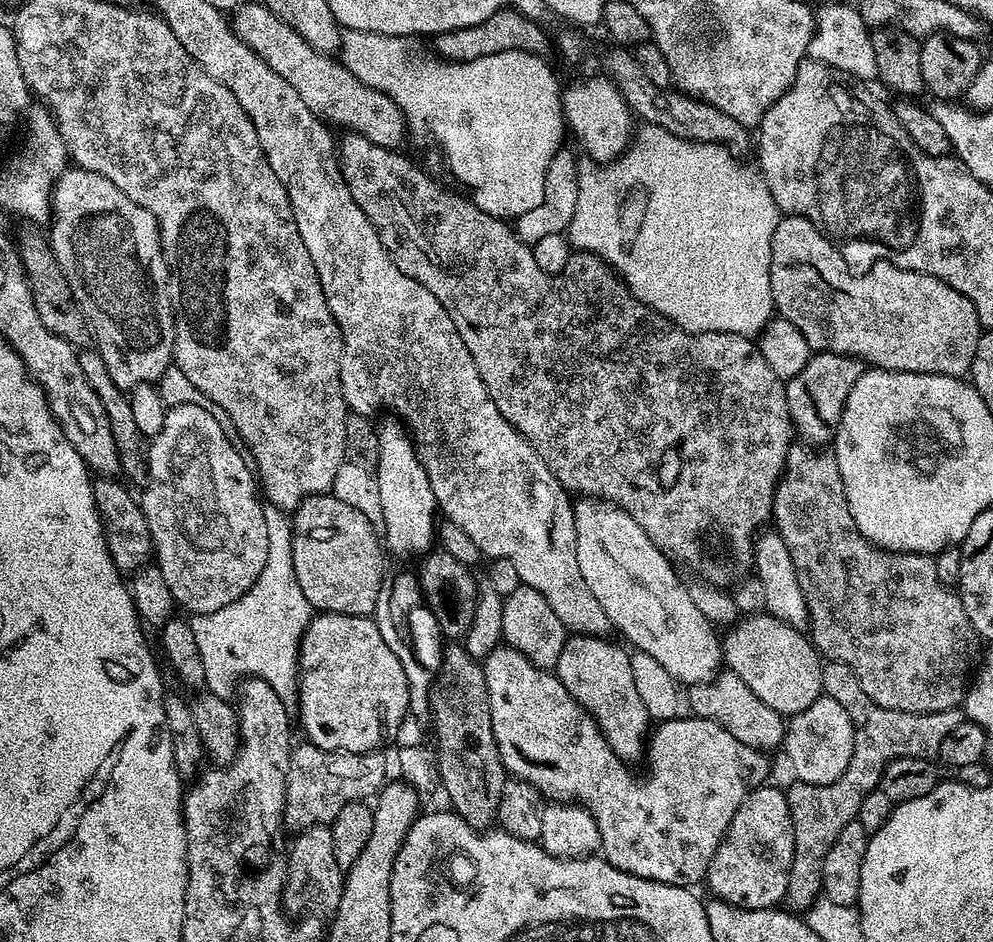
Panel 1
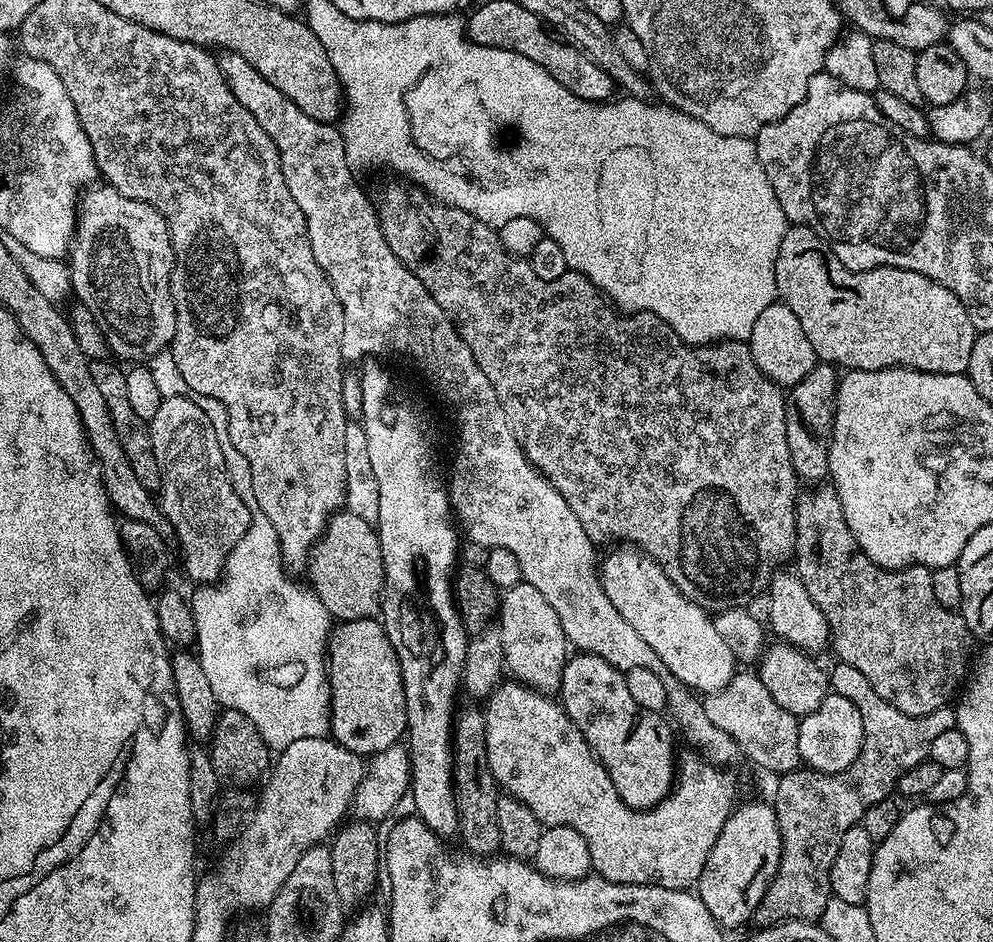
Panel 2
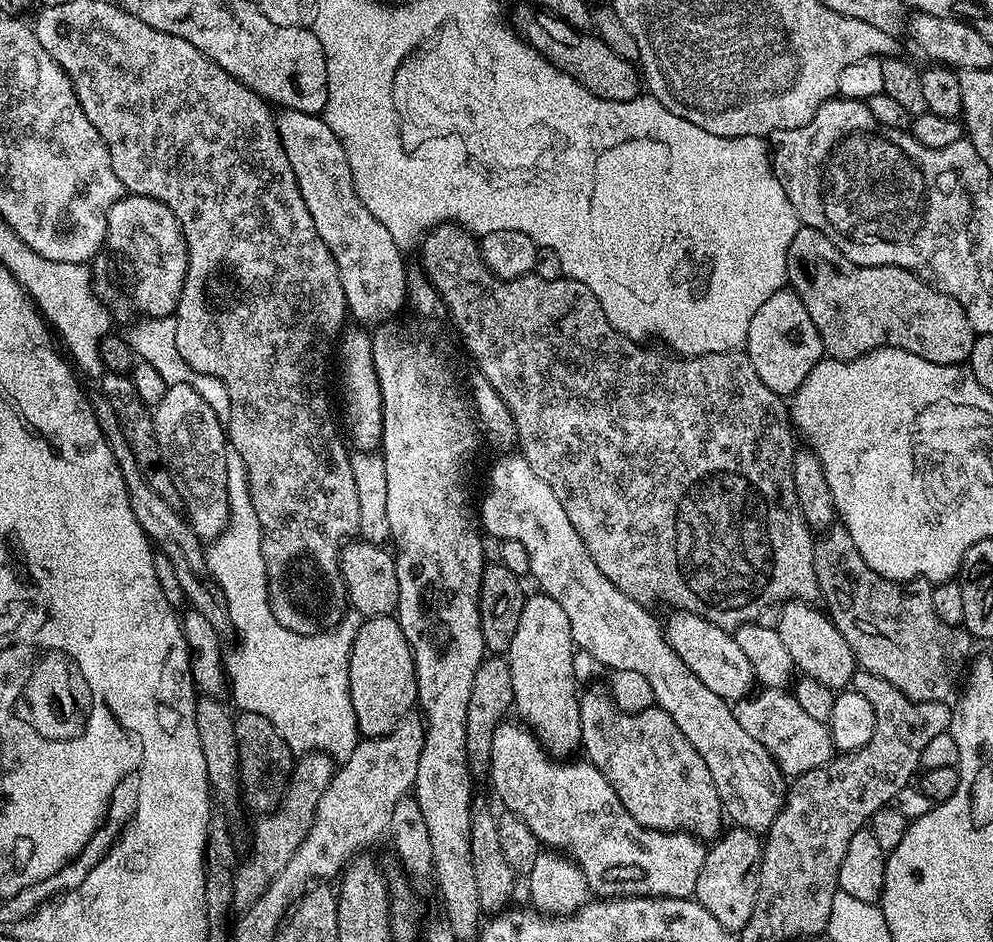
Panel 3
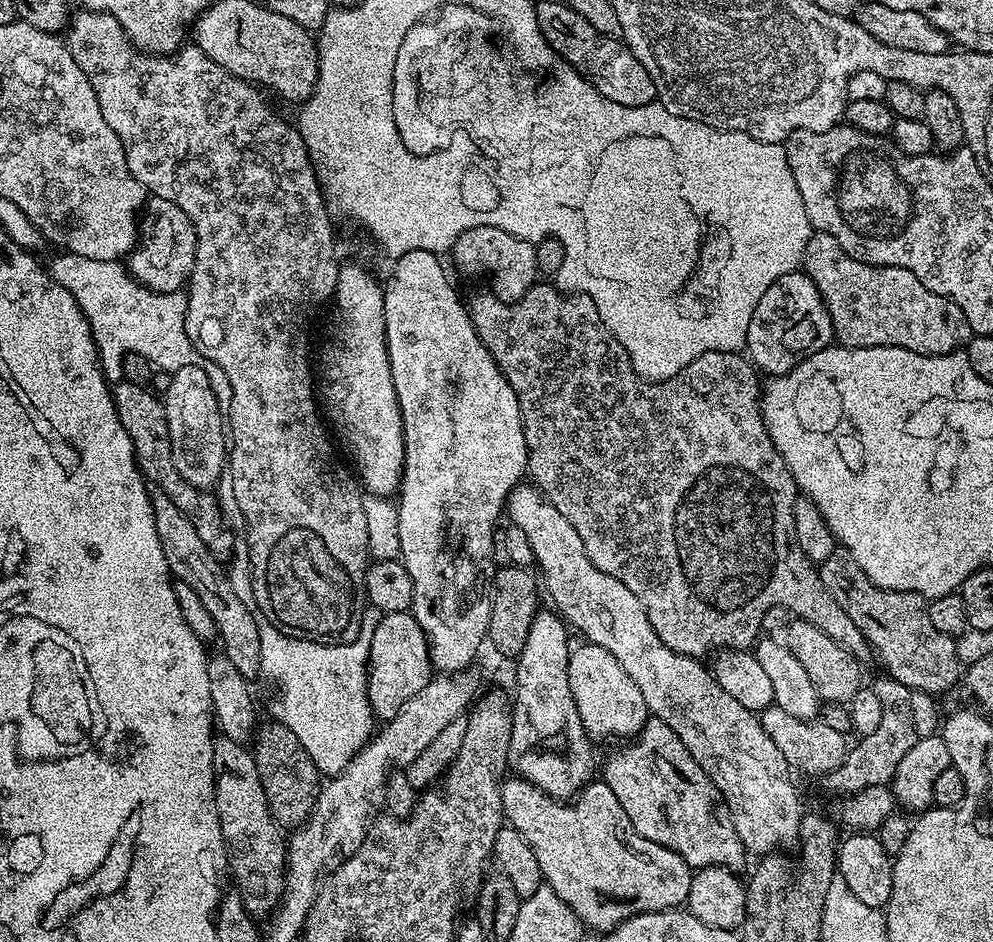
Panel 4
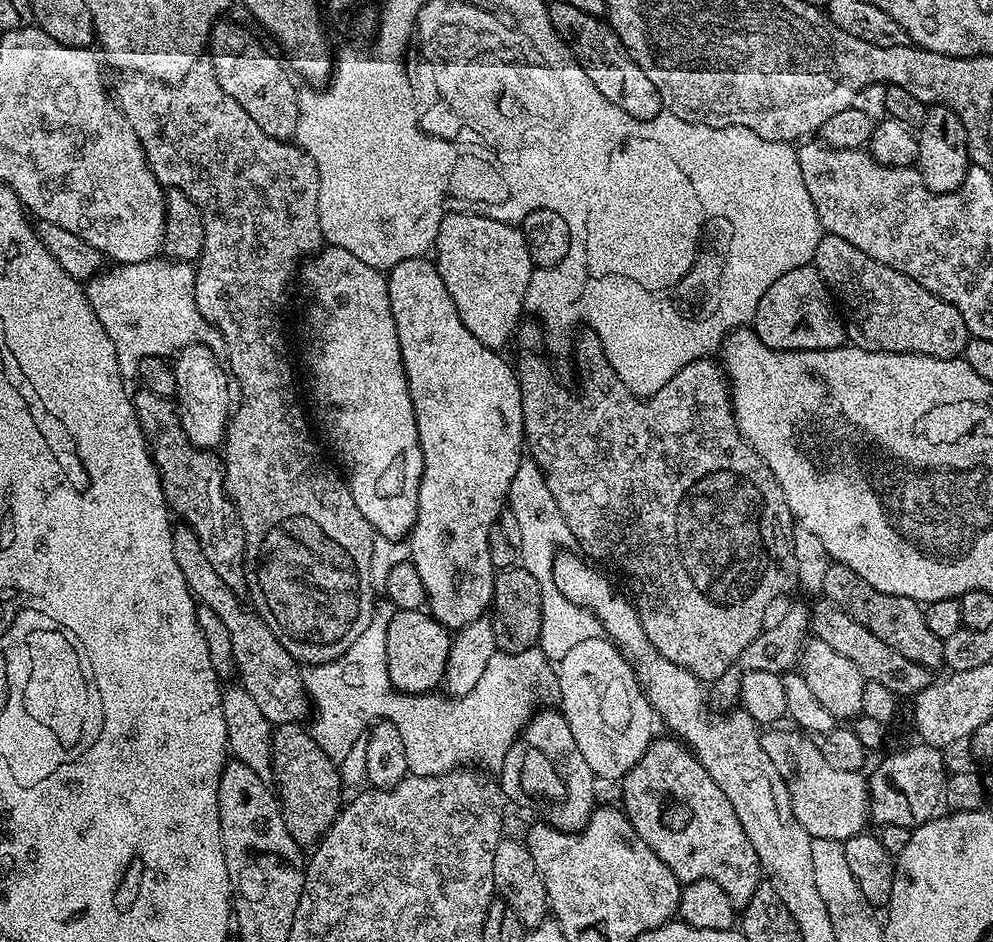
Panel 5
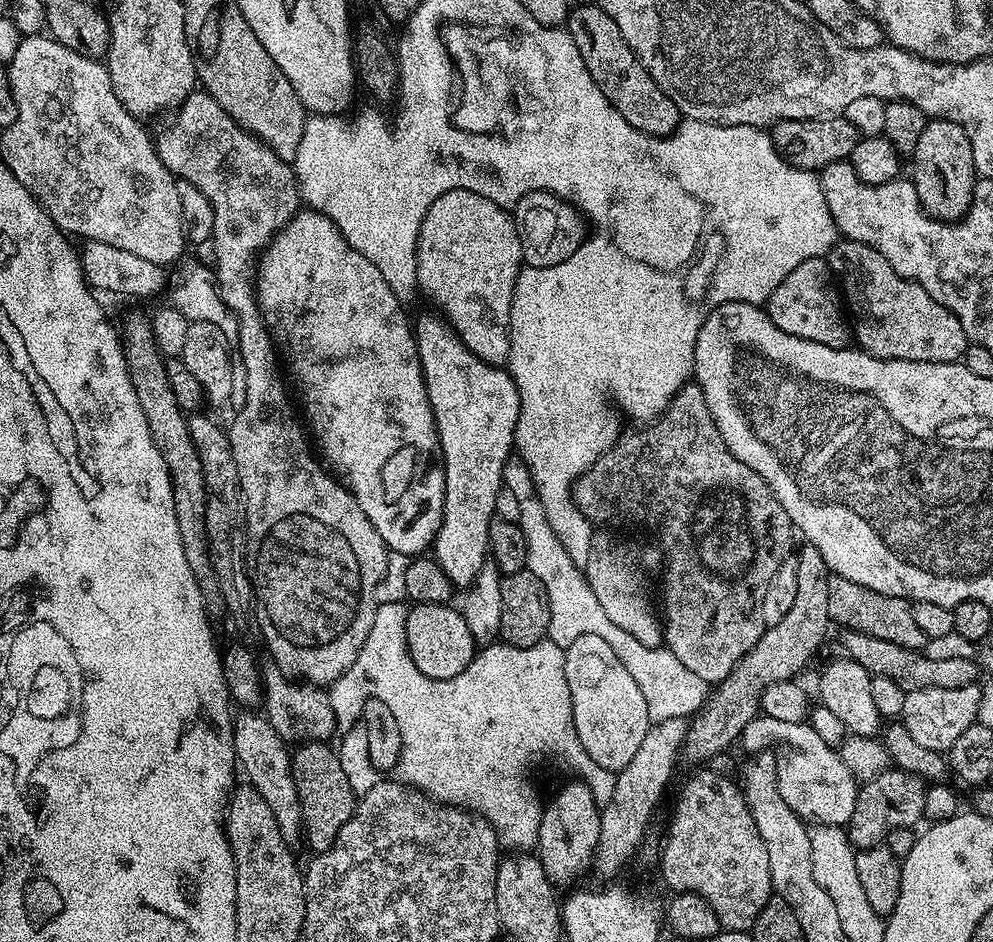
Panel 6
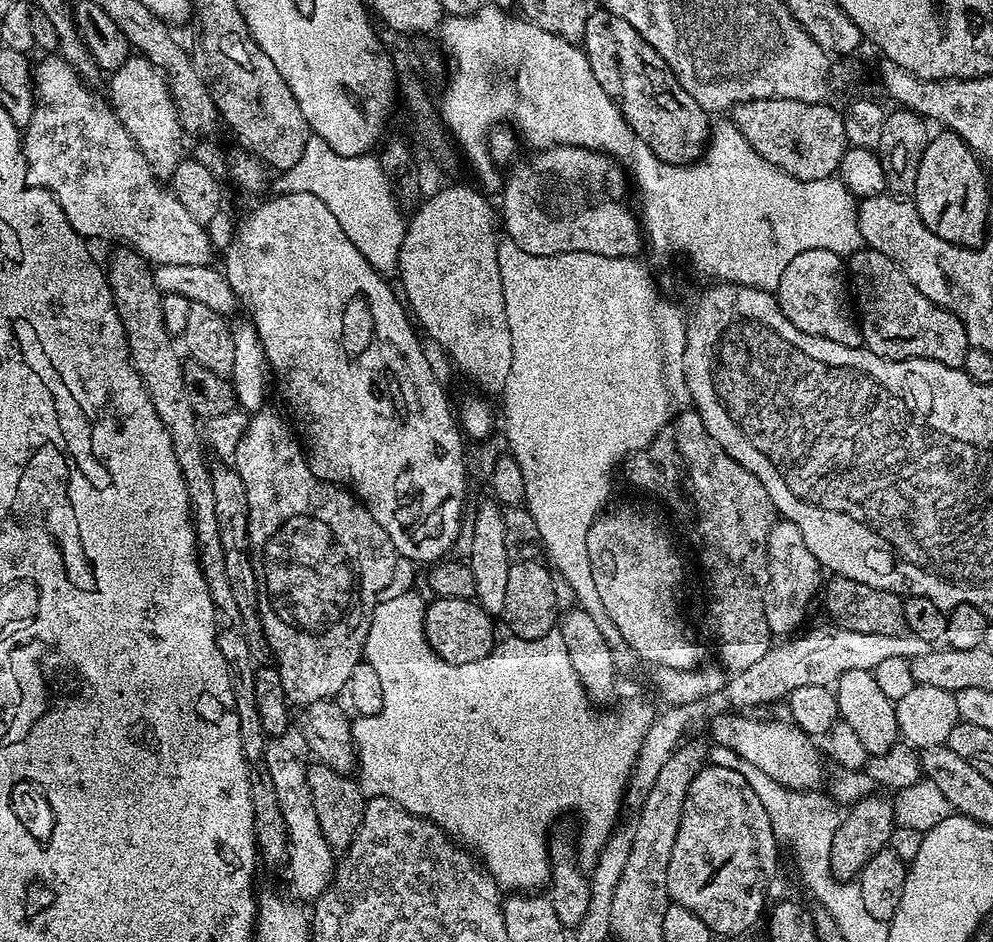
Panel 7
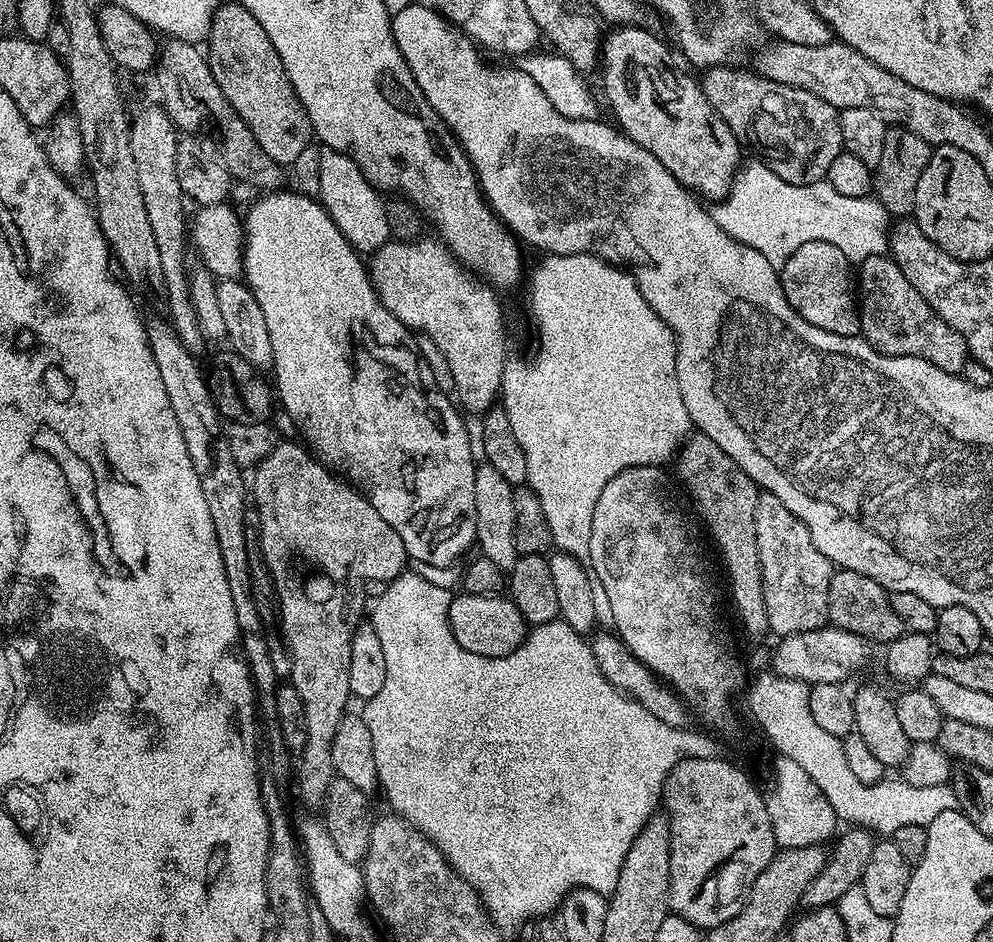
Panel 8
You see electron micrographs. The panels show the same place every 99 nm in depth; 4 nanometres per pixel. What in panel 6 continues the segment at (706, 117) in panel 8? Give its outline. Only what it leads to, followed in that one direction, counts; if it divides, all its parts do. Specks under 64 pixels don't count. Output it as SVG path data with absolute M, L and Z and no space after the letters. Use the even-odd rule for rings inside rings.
M599 3L580 4L577 8L575 5L569 11L566 31L578 46L586 62L586 70L590 70L602 94L606 94L608 101L616 107L618 114L622 114L622 118L626 118L626 122L630 122L630 126L651 136L667 136L676 131L682 119L676 103L652 81L639 58L630 50L626 38L622 38L618 22L614 22L614 18L610 18L610 14L606 14Z

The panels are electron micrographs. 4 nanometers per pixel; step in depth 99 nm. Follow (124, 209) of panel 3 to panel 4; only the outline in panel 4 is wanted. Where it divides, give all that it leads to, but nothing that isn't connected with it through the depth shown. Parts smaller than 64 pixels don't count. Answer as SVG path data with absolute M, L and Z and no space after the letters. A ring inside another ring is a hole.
M152 196L138 220L138 246L127 257L133 276L155 292L179 292L187 285L196 261L196 231L192 220L172 200Z

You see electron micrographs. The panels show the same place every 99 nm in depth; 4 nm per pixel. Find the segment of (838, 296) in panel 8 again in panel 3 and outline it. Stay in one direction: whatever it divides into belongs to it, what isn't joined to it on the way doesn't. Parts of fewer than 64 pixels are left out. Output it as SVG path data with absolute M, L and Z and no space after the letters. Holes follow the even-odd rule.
M788 286L770 294L770 298L758 306L758 314L754 314L750 321L746 351L758 378L762 378L770 390L785 398L791 397L802 382L806 382L806 374L810 374L825 355L814 318L810 318L806 306L802 306L802 298L798 298L798 294Z

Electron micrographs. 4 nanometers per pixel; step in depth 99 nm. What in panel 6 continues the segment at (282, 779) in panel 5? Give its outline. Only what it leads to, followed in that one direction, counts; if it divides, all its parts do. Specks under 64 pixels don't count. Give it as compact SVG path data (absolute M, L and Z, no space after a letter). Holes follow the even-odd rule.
M309 740L292 752L294 786L298 790L298 802L302 810L302 840L312 847L313 853L325 852L334 846L338 830L346 826L356 808L358 795L351 789L349 779L339 762L337 749L331 743Z

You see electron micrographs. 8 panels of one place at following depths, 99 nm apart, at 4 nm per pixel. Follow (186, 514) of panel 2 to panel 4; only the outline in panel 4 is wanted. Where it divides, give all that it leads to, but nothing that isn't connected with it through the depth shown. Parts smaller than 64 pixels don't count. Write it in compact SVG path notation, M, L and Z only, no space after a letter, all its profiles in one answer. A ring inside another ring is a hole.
M193 362L171 373L172 381L162 395L168 427L166 439L172 449L171 467L176 476L194 489L212 490L226 472L226 420L207 370L198 365Z

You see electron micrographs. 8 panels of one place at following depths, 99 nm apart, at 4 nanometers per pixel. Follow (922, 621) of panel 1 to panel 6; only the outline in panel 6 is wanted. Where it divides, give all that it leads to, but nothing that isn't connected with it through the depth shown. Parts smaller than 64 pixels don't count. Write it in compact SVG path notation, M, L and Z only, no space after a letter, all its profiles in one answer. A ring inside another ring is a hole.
M835 574L830 578L828 594L830 621L833 625L841 624L841 629L894 642L894 646L923 649L926 638L922 629L914 623L911 603L905 597L878 594L878 590L870 590L858 582L850 582L850 578L842 578Z

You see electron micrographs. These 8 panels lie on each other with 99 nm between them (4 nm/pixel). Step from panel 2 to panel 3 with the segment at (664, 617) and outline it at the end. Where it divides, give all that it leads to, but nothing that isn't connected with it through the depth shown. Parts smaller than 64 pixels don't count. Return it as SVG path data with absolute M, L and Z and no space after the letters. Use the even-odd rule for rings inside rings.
M676 610L671 614L673 616L669 618L668 625L663 625L662 633L678 658L682 658L682 662L686 662L688 669L696 675L698 682L702 682L709 690L714 690L714 694L729 702L743 700L753 691L756 675L729 629L714 626L706 622L706 618L693 612Z

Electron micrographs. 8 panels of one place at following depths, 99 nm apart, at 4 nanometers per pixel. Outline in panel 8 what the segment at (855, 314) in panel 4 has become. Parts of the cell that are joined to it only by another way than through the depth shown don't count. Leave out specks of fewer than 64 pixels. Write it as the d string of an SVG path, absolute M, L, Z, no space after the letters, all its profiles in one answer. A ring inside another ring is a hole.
M891 255L871 256L858 264L858 311L860 314L860 336L871 348L877 348L884 356L909 356L922 358L938 370L963 373L968 361L968 347L951 328L910 286L906 274L898 267Z

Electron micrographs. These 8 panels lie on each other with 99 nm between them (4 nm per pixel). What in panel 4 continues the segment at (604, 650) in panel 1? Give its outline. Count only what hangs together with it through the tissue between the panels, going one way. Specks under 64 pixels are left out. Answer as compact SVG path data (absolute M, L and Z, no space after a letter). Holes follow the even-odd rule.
M649 718L643 730L625 744L628 745L618 749L602 764L602 780L610 786L610 790L614 790L614 798L618 798L622 810L626 810L626 818L630 818L634 830L638 830L642 838L650 838L650 842L658 842L658 846L666 846L666 850L674 850L674 854L678 854L693 870L710 866L740 870L746 849L742 838L738 838L738 830L734 830L728 804L706 770L702 770L702 766L694 762L690 750L682 746L682 738L678 738L678 734L674 734L666 722Z

